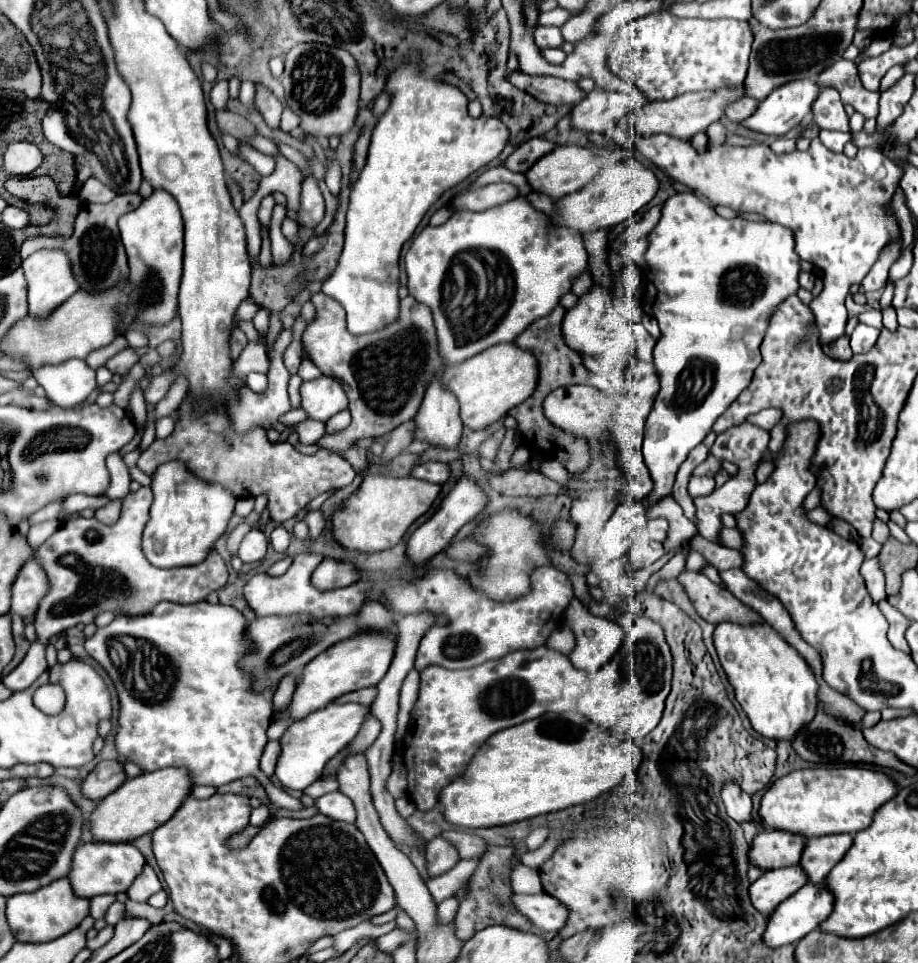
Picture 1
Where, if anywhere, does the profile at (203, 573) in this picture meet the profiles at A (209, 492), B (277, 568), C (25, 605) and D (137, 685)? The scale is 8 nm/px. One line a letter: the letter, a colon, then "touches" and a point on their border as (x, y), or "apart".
A: touches (144, 553)
B: apart
C: touches (48, 585)
D: touches (159, 602)

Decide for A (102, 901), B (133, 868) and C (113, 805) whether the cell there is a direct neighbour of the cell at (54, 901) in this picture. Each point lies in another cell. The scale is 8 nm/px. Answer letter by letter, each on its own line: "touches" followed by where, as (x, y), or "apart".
A: touches (89, 907)
B: touches (74, 891)
C: apart

